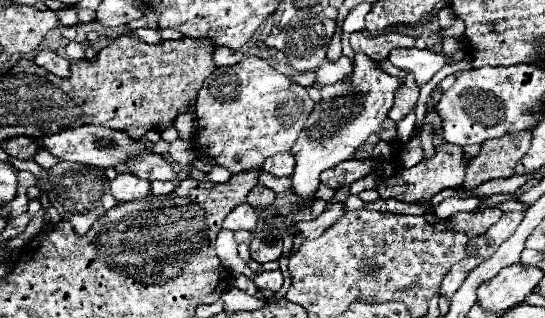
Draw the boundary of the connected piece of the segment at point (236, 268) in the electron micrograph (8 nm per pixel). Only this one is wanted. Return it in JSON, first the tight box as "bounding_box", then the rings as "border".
{"bounding_box":[215,230,255,280],"border":[[[221,230],[215,242],[215,250],[217,250],[217,256],[223,260],[223,266],[231,268],[235,274],[245,274],[251,280],[255,278],[255,272],[237,254],[237,242],[233,238],[233,232]]]}

